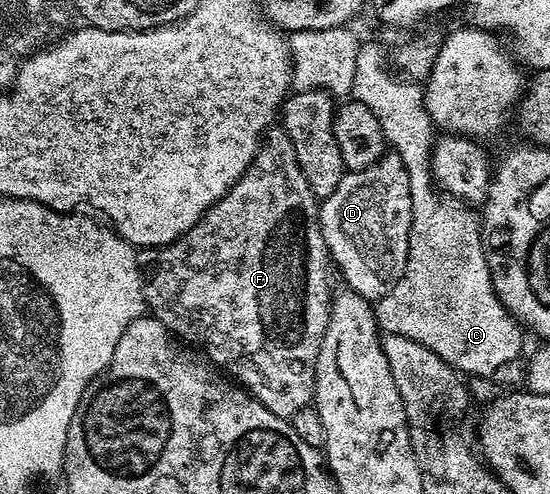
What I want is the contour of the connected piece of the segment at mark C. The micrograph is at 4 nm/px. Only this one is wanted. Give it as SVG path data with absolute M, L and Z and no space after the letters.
M364 40L358 49L350 96L365 103L381 124L384 140L401 158L410 183L410 234L407 236L405 271L393 289L374 304L376 326L386 334L398 333L419 342L447 365L470 376L490 376L491 372L515 360L523 345L522 326L501 303L492 285L487 252L483 245L482 220L459 198L440 193L431 176L430 149L434 146L435 124L428 113L422 86L412 80L389 75L384 68L382 47Z

